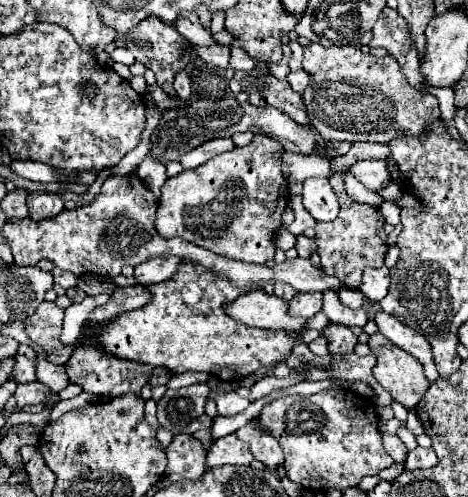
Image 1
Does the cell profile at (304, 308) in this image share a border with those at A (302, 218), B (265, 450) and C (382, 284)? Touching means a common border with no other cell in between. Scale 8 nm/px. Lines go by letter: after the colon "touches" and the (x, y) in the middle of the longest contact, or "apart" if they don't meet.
A: apart
B: apart
C: apart

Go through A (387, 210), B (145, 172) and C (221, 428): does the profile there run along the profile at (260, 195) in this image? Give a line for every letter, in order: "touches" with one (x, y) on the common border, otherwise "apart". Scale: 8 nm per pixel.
A: apart
B: touches (161, 188)
C: apart

